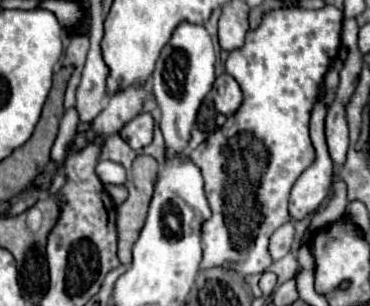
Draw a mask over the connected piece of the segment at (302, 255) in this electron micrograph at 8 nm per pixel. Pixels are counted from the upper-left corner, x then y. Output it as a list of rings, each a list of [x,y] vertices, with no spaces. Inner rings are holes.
[[[302,246],[300,252],[298,252],[298,264],[304,268],[304,270],[314,270],[314,254],[310,252],[308,246]]]

